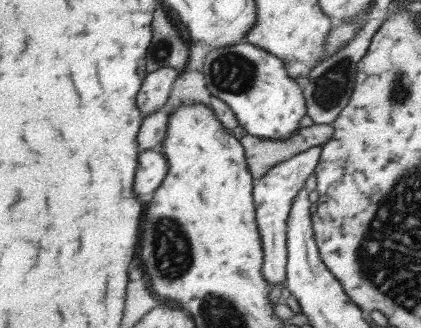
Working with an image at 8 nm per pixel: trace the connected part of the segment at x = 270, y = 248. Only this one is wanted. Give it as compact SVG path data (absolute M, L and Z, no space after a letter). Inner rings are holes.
M315 146L311 149L296 154L286 162L272 166L267 174L255 181L255 201L257 206L257 218L260 233L263 235L264 246L264 277L270 281L270 285L284 284L283 296L280 301L284 302L287 297L287 262L288 262L288 222L291 220L292 206L300 189L304 189L307 180L317 170L322 160L323 146Z

